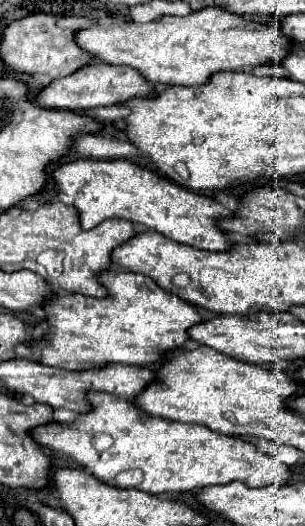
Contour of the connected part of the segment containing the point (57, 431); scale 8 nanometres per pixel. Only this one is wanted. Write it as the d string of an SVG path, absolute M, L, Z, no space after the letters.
M89 390L85 400L91 406L89 412L79 414L73 422L41 424L31 430L31 436L37 444L73 458L101 482L161 494L191 492L195 488L229 484L233 480L247 486L285 484L289 478L289 468L285 464L237 436L217 434L201 424L143 416L129 400L121 400L107 392Z

